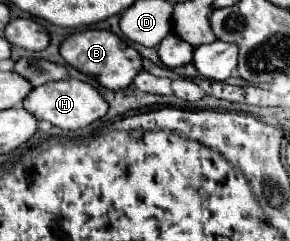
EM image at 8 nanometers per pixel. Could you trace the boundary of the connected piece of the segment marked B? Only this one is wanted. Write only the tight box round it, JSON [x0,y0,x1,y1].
[60,29,142,91]

